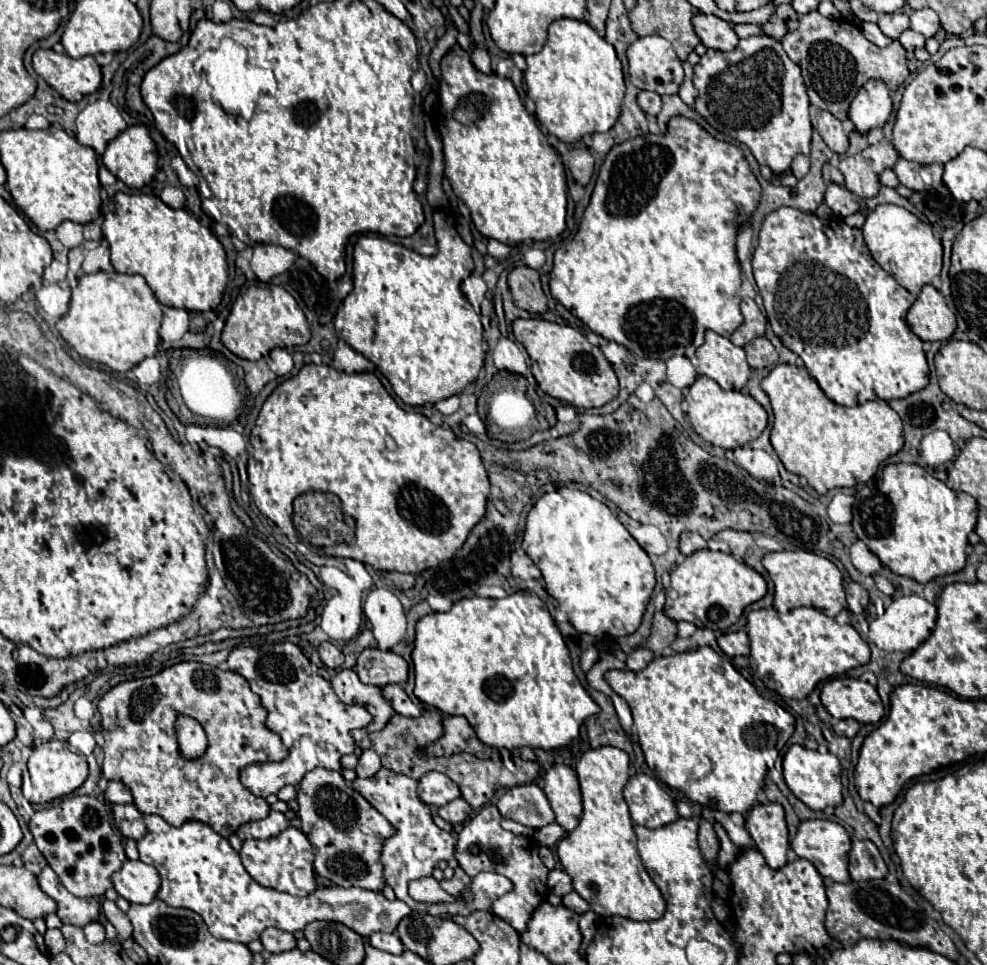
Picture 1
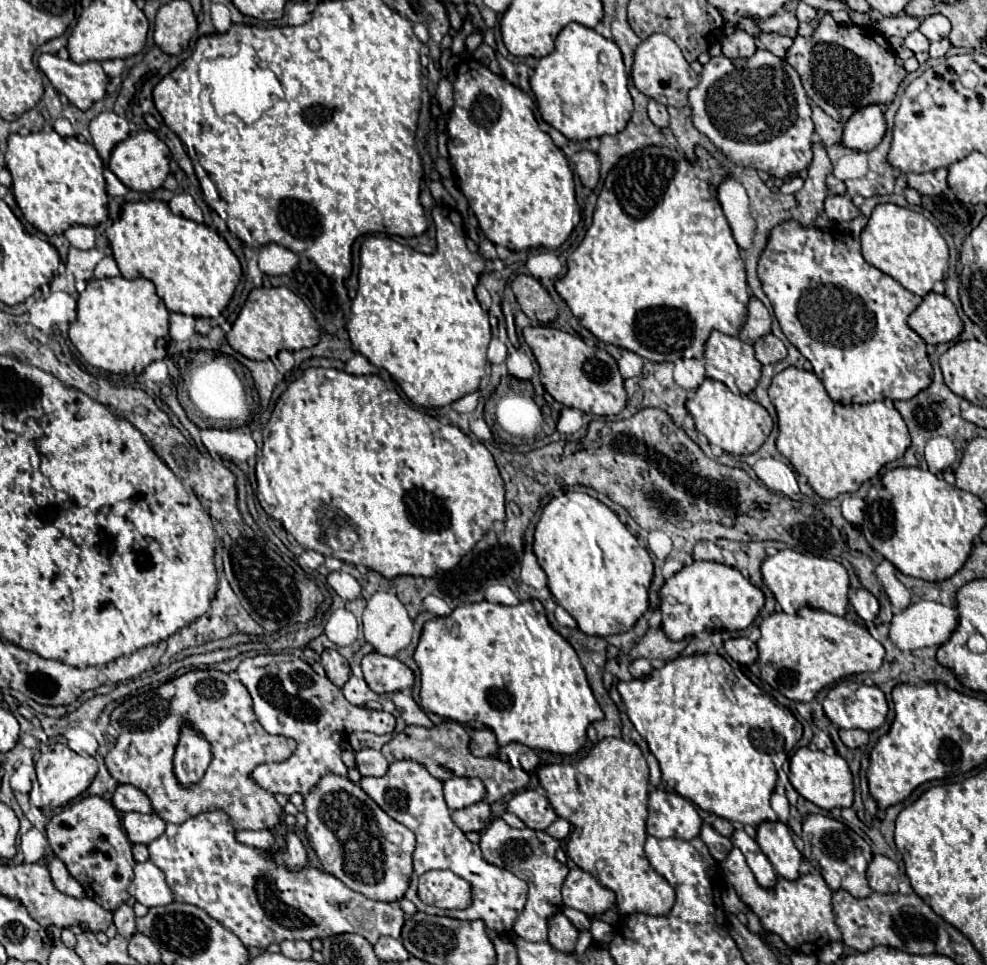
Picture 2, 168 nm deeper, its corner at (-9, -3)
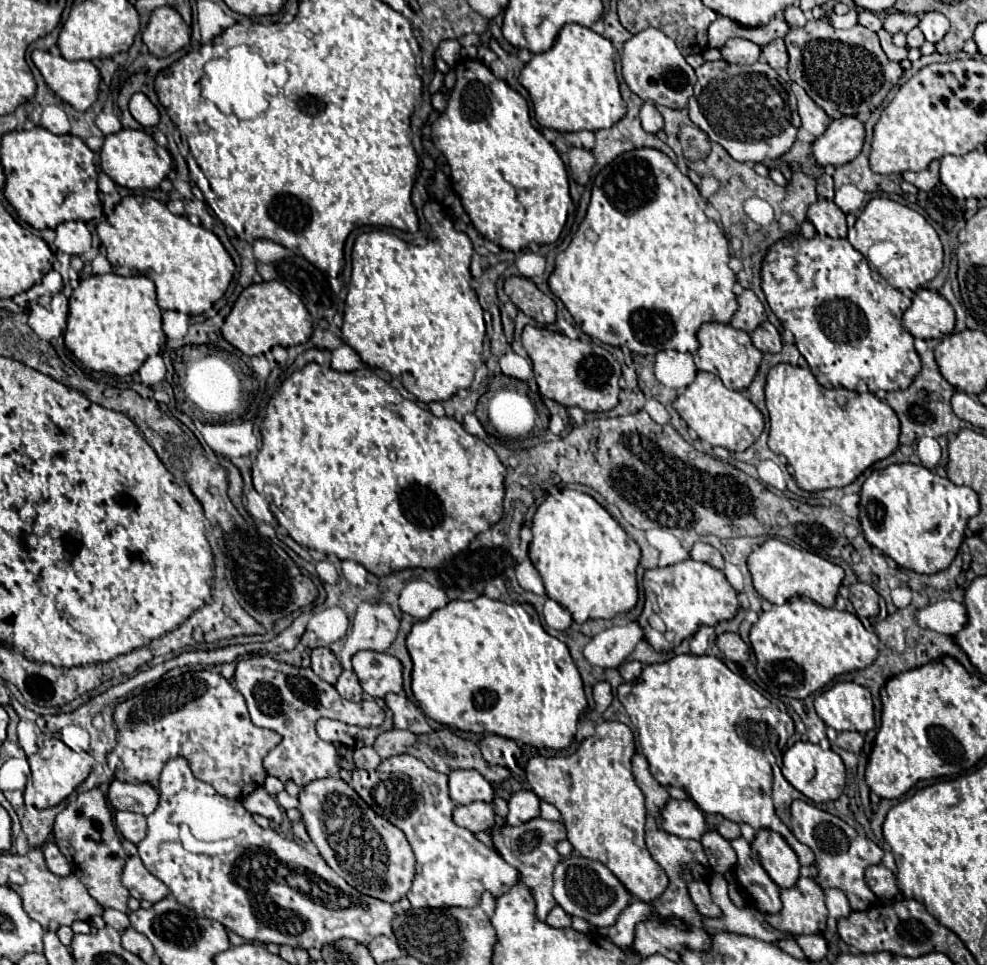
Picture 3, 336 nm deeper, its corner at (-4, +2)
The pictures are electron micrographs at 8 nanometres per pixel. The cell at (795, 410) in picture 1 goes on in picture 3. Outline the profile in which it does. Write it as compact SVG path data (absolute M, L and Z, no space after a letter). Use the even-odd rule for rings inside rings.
M777 364L767 374L765 402L769 410L769 448L775 454L783 454L793 466L795 482L801 490L817 492L827 488L843 488L859 474L863 474L873 462L891 456L899 446L899 418L891 406L881 402L875 394L857 394L849 390L827 390L817 384L809 368L799 368L791 364ZM837 396L847 398L845 406L837 404Z

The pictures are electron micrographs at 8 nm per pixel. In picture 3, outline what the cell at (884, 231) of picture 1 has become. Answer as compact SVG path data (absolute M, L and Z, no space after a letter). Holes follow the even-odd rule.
M873 198L857 216L855 225L848 230L847 239L852 246L855 246L855 250L859 250L863 256L866 256L872 270L877 270L887 282L891 282L891 286L899 290L905 290L905 288L917 290L925 286L929 280L933 280L943 268L943 246L933 226L919 212L899 202L893 202L889 198Z

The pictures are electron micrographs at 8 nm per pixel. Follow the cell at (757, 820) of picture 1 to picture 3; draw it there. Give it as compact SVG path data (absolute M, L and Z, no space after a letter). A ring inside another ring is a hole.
M757 830L751 842L753 852L759 856L761 866L779 888L791 888L799 878L799 858L779 832Z

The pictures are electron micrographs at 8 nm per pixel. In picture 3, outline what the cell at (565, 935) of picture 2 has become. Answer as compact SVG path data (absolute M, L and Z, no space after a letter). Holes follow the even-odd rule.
M555 906L545 922L553 928L569 928L571 926L571 916L561 906Z

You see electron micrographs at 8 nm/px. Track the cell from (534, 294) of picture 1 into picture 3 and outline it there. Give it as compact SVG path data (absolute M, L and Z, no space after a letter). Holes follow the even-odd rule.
M509 276L505 280L505 294L525 316L535 318L539 324L555 322L555 302L543 294L529 278Z

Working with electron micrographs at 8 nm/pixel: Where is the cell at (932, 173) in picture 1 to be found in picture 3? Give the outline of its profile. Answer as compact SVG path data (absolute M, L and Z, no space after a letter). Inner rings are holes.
M934 160L921 172L903 172L903 178L919 190L931 190L939 183L939 168L940 162Z

